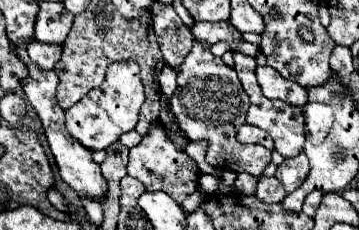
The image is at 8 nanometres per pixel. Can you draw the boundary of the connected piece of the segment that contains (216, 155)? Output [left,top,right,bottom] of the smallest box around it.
[172,39,270,177]

